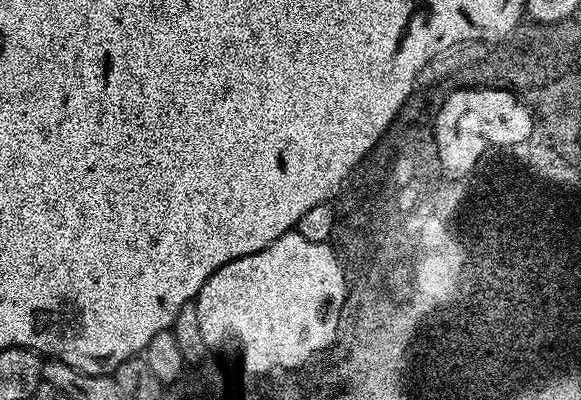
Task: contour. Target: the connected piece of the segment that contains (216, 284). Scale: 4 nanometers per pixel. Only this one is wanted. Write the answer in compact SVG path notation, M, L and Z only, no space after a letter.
M289 233L280 239L273 241L269 247L264 247L261 251L255 251L253 255L247 255L241 259L230 261L222 265L215 271L211 277L202 285L199 295L194 302L198 309L198 322L202 329L202 341L207 344L213 344L216 348L239 348L247 355L251 364L261 364L263 368L273 367L273 365L282 365L289 367L300 363L301 360L312 355L317 348L324 347L328 343L328 254L324 247L313 246L313 241L302 237L299 233Z

